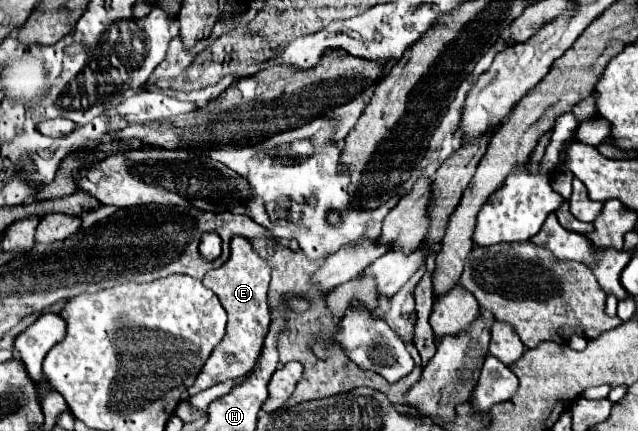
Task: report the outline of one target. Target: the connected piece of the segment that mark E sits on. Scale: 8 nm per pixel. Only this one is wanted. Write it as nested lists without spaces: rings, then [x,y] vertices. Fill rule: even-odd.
[[[234,237],[230,243],[230,249],[232,249],[230,259],[218,271],[210,271],[210,275],[202,279],[202,283],[218,295],[222,307],[226,309],[228,327],[226,327],[226,335],[222,343],[218,343],[218,347],[214,349],[214,355],[210,355],[210,359],[204,363],[196,383],[188,387],[190,395],[200,393],[220,381],[244,377],[246,373],[250,373],[262,355],[264,339],[268,335],[270,313],[266,303],[266,291],[270,285],[270,267],[266,265],[264,259],[256,255],[248,239]]]

